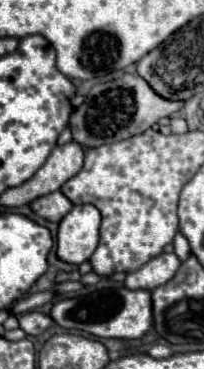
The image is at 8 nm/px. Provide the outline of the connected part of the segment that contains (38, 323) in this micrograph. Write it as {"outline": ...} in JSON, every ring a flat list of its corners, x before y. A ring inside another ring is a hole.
{"outline":[[29,311,17,317,19,319,19,327,27,333,27,335,41,335,49,325,51,325,51,317,37,313,37,311]]}

